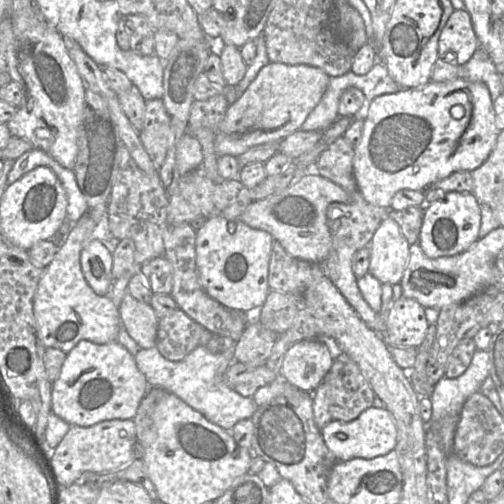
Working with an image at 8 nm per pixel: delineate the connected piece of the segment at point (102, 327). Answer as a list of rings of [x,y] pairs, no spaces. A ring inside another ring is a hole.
[[[88,210],[65,235],[54,258],[43,270],[33,297],[33,314],[37,336],[45,348],[56,348],[68,353],[82,340],[95,344],[116,342],[121,329],[118,308],[110,298],[94,292],[85,280],[80,265],[81,251],[94,240],[96,225],[97,221],[89,215]]]

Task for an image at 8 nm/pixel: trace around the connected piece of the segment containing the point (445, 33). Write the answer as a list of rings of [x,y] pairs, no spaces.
[[[455,9],[443,28],[438,42],[439,59],[446,53],[456,55],[455,65],[463,65],[479,48],[470,14],[464,9]]]

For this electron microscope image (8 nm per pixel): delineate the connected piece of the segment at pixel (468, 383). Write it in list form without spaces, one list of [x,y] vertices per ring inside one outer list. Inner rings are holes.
[[[476,350],[469,367],[456,378],[441,378],[429,397],[432,402],[432,419],[446,415],[458,416],[466,400],[480,391],[482,383],[489,377],[487,351]]]

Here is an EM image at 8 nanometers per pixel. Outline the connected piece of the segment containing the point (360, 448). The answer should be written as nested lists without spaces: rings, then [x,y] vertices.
[[[369,407],[350,422],[332,420],[320,429],[328,449],[338,461],[353,458],[372,459],[395,450],[397,426],[393,415],[386,408]]]

